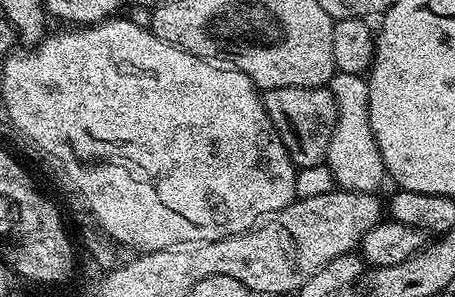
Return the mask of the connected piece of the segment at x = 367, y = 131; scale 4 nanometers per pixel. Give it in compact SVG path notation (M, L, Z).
M337 72L331 78L329 88L337 100L338 118L333 138L330 141L330 152L327 153L327 165L340 189L374 193L386 179L384 158L377 147L376 138L369 124L369 92L366 77L355 73Z

